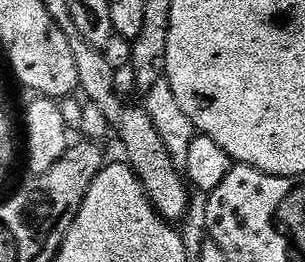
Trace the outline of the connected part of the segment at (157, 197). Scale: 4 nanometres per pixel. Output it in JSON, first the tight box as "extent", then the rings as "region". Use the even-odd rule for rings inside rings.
{"extent":[68,35,190,223],"region":[[[77,35],[69,36],[68,42],[70,51],[74,51],[74,67],[78,67],[79,92],[85,93],[84,97],[97,105],[109,126],[114,127],[114,133],[120,136],[120,145],[128,156],[125,157],[127,164],[132,166],[133,172],[140,180],[144,194],[166,221],[176,223],[183,220],[189,212],[190,189],[182,178],[181,170],[172,164],[166,145],[159,138],[158,131],[148,118],[147,112],[143,107],[136,106],[135,109],[132,105],[124,105],[123,99],[116,97],[115,91],[112,90],[114,70],[110,67],[110,63],[106,63],[103,48],[92,46],[90,42]]]}

